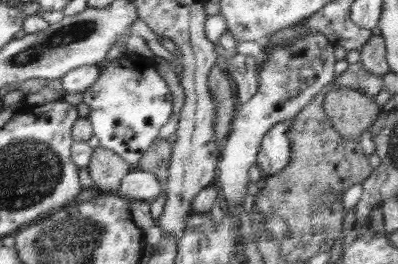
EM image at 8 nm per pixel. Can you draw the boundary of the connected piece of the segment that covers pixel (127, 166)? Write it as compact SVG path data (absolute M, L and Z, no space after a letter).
M97 147L88 166L92 178L107 194L118 193L124 178L132 171L132 164L114 150Z

